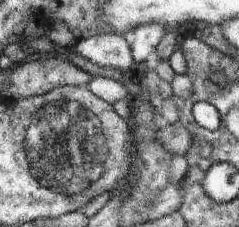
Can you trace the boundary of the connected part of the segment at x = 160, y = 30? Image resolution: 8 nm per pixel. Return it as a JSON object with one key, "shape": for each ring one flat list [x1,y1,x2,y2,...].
{"shape":[[160,22,152,24,140,24,128,35,130,50,135,62,152,62,155,48,160,40,169,34,170,27]]}

